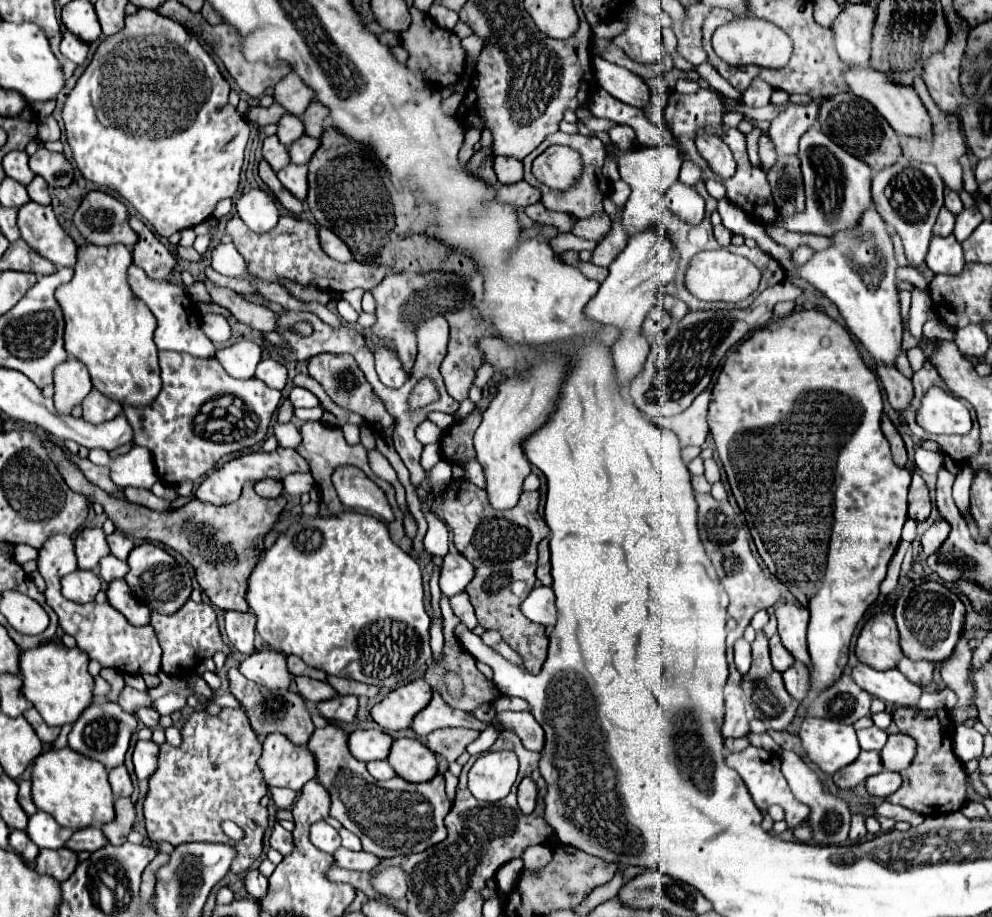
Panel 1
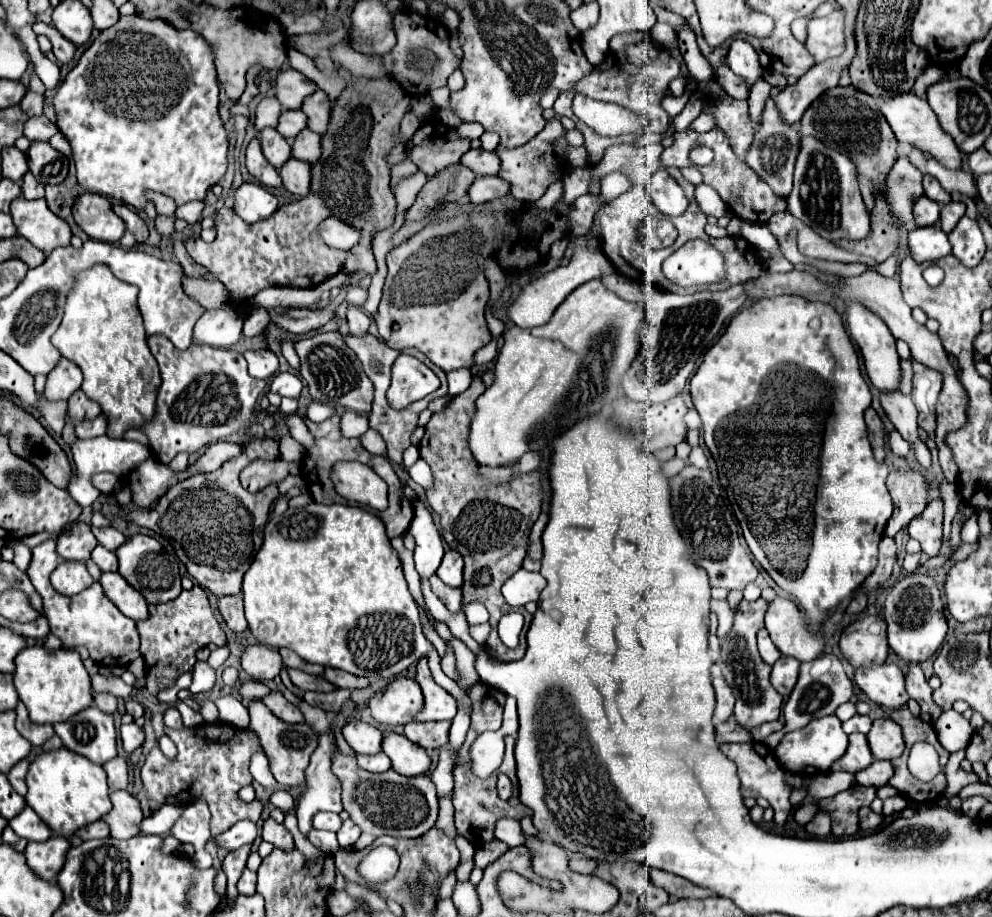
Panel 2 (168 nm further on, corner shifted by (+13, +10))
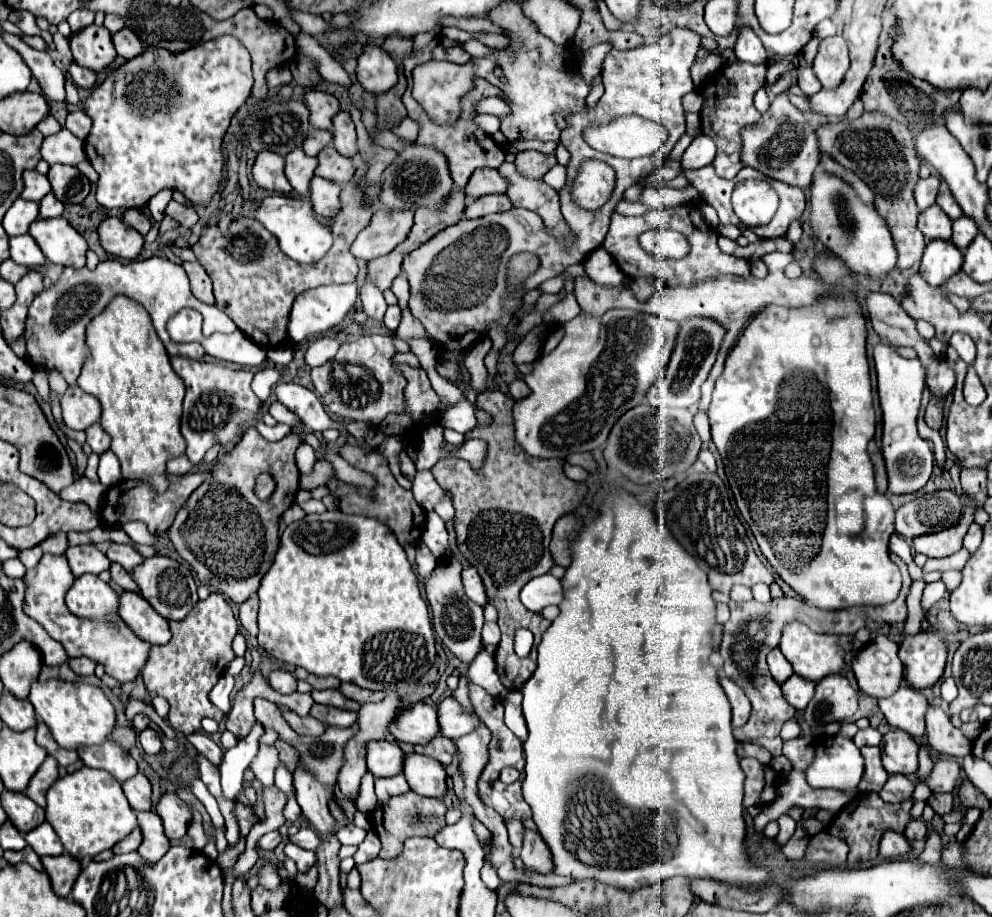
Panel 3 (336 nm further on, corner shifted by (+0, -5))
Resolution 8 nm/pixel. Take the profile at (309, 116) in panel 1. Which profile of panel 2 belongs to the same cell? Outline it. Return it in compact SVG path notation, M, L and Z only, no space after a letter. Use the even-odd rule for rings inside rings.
M316 90L314 94L310 94L302 108L300 108L306 116L308 116L308 128L316 134L324 132L326 130L326 124L328 124L328 114L330 114L330 100L326 96L326 92L322 90Z

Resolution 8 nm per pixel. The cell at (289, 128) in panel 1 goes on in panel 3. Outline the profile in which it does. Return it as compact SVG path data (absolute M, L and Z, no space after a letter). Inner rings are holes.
M313 129L311 135L307 135L307 139L303 141L303 151L309 157L317 157L319 151L323 147L327 147L333 141L333 133L331 131L321 131L321 129Z

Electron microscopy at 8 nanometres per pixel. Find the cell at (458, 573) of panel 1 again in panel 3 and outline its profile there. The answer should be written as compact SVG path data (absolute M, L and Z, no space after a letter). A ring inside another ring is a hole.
M467 567L463 569L463 585L465 585L465 591L467 595L481 607L487 605L487 591L485 591L485 585L477 573L475 567Z

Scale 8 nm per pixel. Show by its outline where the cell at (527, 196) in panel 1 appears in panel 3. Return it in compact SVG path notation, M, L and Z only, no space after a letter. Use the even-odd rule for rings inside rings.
M485 195L485 197L479 197L479 199L471 201L465 207L463 217L465 219L475 219L475 217L491 215L491 213L503 213L503 211L509 211L511 207L513 205L507 199L507 195Z

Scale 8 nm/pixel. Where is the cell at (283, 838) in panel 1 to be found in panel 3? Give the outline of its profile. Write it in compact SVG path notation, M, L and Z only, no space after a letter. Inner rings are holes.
M293 843L285 845L285 855L297 863L301 873L307 873L315 865L315 861L317 861L313 851L307 851L307 849L303 849L299 845L293 845Z

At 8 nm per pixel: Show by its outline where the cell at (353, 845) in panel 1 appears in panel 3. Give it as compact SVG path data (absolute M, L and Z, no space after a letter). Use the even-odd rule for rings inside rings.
M371 829L371 831L367 833L365 841L359 845L359 849L357 849L357 853L355 853L355 863L361 865L361 863L371 861L371 859L375 859L375 857L379 855L379 851L381 851L381 841L379 841L379 837L375 835L375 831Z

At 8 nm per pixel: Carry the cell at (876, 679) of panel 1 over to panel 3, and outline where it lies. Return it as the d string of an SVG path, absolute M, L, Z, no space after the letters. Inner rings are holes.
M901 685L895 695L879 699L879 707L891 727L907 731L911 737L925 735L925 713L929 701L921 691Z

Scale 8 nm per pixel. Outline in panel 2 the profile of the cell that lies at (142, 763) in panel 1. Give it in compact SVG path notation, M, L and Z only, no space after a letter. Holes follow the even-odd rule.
M134 722L132 724L122 724L120 738L122 738L126 754L132 754L136 748L140 748L144 744L144 730L140 726L136 726Z

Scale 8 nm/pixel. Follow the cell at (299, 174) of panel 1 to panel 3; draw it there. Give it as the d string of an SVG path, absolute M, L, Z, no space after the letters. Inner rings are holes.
M313 177L309 199L315 207L315 213L321 219L333 219L339 213L339 209L341 209L339 193L341 193L339 185L335 185L335 183L331 183L329 179L323 179L323 177Z

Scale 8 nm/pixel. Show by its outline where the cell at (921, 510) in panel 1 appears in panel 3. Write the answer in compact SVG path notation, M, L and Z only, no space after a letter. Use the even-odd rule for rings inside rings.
M935 491L897 509L895 529L903 539L911 541L919 535L953 527L961 519L961 511L957 491Z

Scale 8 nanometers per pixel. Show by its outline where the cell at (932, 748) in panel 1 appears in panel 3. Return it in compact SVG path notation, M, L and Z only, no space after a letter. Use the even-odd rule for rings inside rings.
M937 759L927 783L933 793L951 793L959 779L959 765L951 759Z

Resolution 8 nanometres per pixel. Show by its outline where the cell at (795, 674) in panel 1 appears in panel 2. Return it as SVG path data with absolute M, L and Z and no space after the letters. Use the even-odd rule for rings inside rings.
M780 656L780 660L772 666L770 682L784 698L790 696L796 680L798 680L798 668L800 668L800 662L792 660L788 656Z

